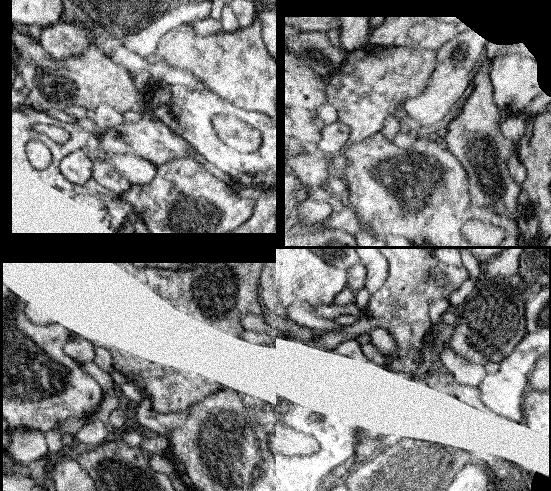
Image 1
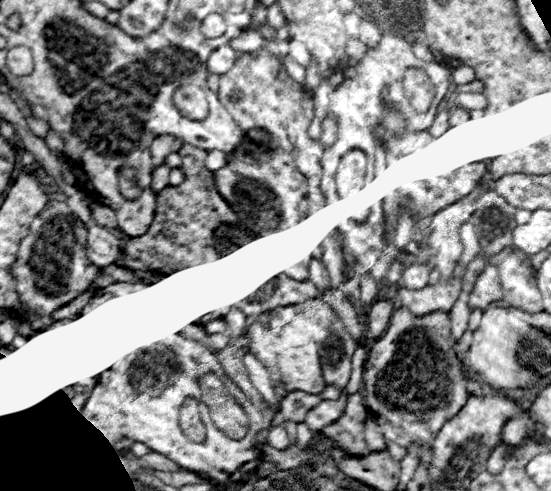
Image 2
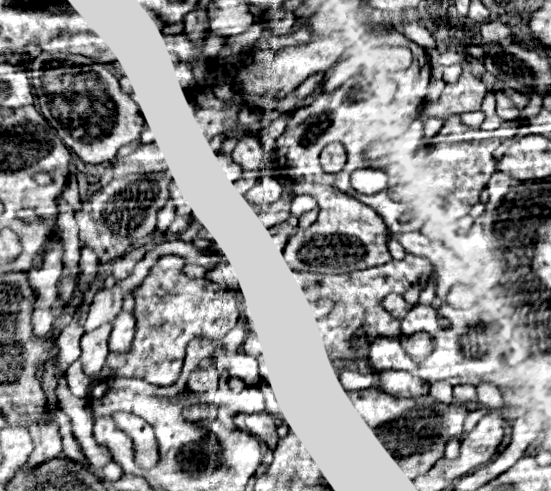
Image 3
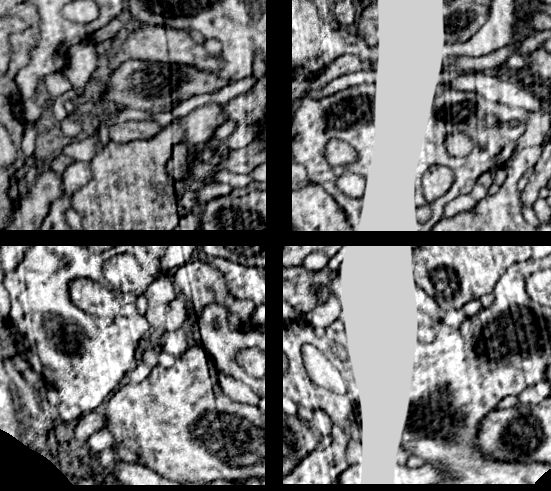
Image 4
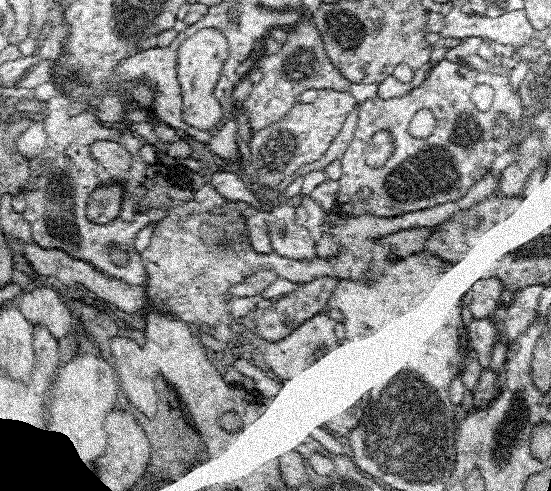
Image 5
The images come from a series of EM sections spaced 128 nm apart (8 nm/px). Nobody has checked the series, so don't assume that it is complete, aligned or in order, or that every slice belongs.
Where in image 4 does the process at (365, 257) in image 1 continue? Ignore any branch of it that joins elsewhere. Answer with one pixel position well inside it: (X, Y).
(26, 222)

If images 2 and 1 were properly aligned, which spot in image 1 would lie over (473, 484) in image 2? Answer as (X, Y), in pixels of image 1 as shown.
(517, 200)

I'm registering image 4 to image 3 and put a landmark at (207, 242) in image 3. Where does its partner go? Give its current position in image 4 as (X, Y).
(198, 152)

